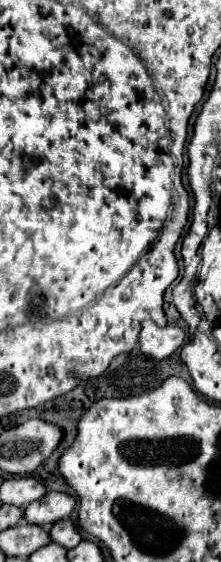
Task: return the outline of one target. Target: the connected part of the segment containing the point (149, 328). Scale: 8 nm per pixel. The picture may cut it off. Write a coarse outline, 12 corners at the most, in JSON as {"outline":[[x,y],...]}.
{"outline":[[144,321],[140,349],[166,359],[186,343],[178,325]]}

